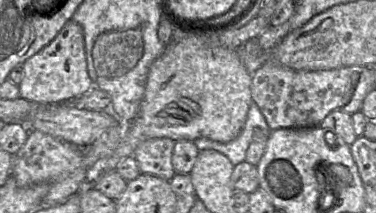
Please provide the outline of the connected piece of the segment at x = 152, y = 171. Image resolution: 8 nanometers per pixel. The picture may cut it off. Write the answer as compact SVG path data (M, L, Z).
M164 137L141 142L133 152L140 173L171 180L176 174L172 165L174 145L174 140Z

